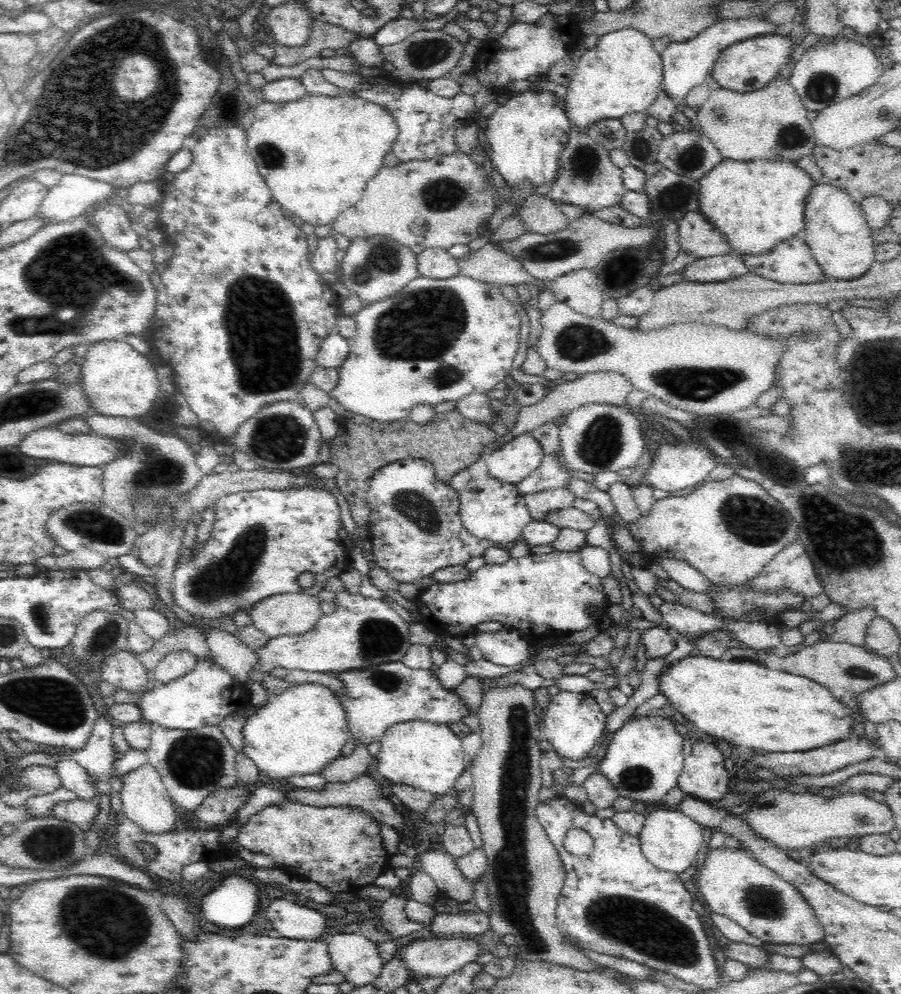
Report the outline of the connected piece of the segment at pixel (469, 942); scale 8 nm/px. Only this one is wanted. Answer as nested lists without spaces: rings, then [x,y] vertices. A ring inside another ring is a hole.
[[[425,935],[396,951],[408,970],[430,978],[446,978],[462,966],[474,962],[483,952],[473,938],[463,938],[463,935]]]

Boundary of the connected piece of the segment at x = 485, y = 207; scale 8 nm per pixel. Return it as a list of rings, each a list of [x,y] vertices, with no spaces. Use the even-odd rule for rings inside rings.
[[[460,150],[431,160],[382,166],[367,182],[362,198],[338,214],[332,230],[354,238],[388,236],[418,254],[427,248],[449,249],[480,236],[480,226],[503,202],[470,156]]]

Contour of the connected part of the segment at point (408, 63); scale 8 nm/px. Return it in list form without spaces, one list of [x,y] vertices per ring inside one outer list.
[[[418,30],[396,44],[380,46],[383,58],[394,65],[392,75],[408,82],[444,77],[464,56],[464,44],[442,30]]]

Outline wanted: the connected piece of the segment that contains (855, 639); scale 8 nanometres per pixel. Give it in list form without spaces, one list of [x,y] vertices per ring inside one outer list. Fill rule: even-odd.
[[[871,606],[862,610],[848,612],[835,623],[834,642],[846,642],[855,646],[865,646],[867,626],[877,613]]]

